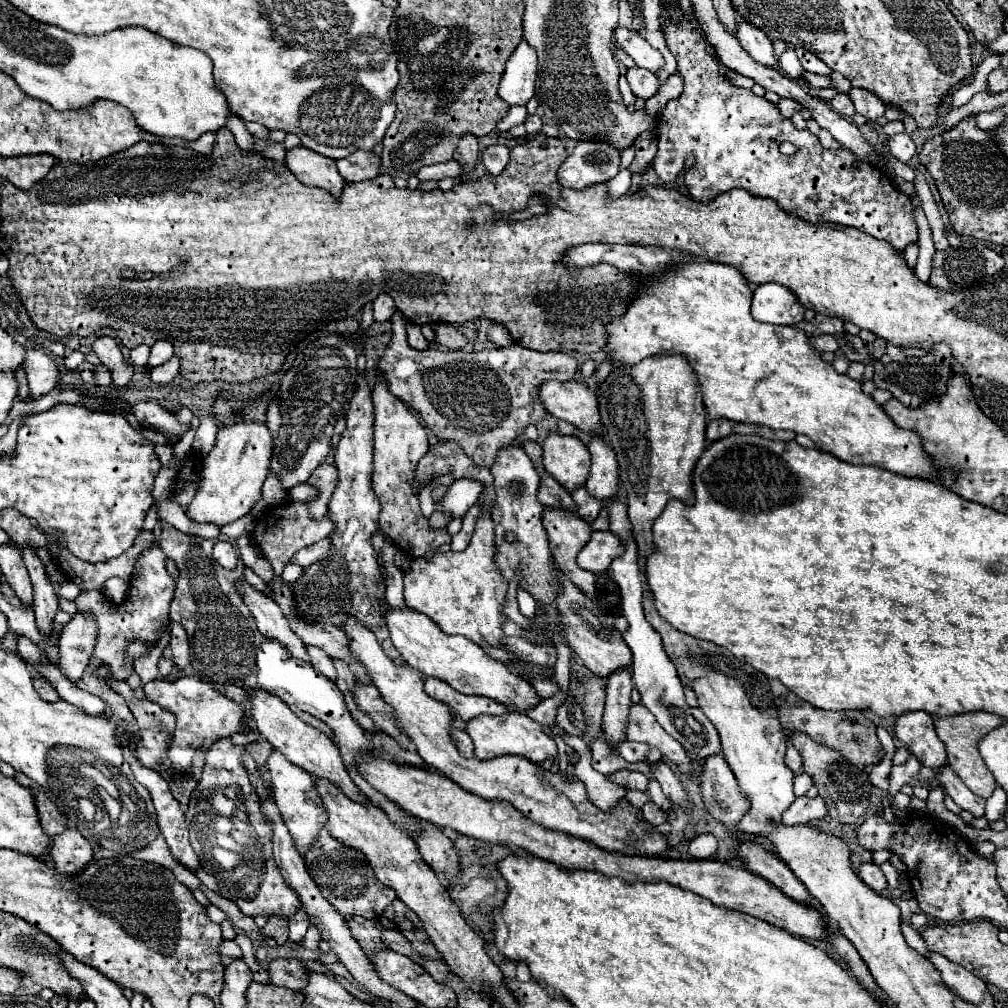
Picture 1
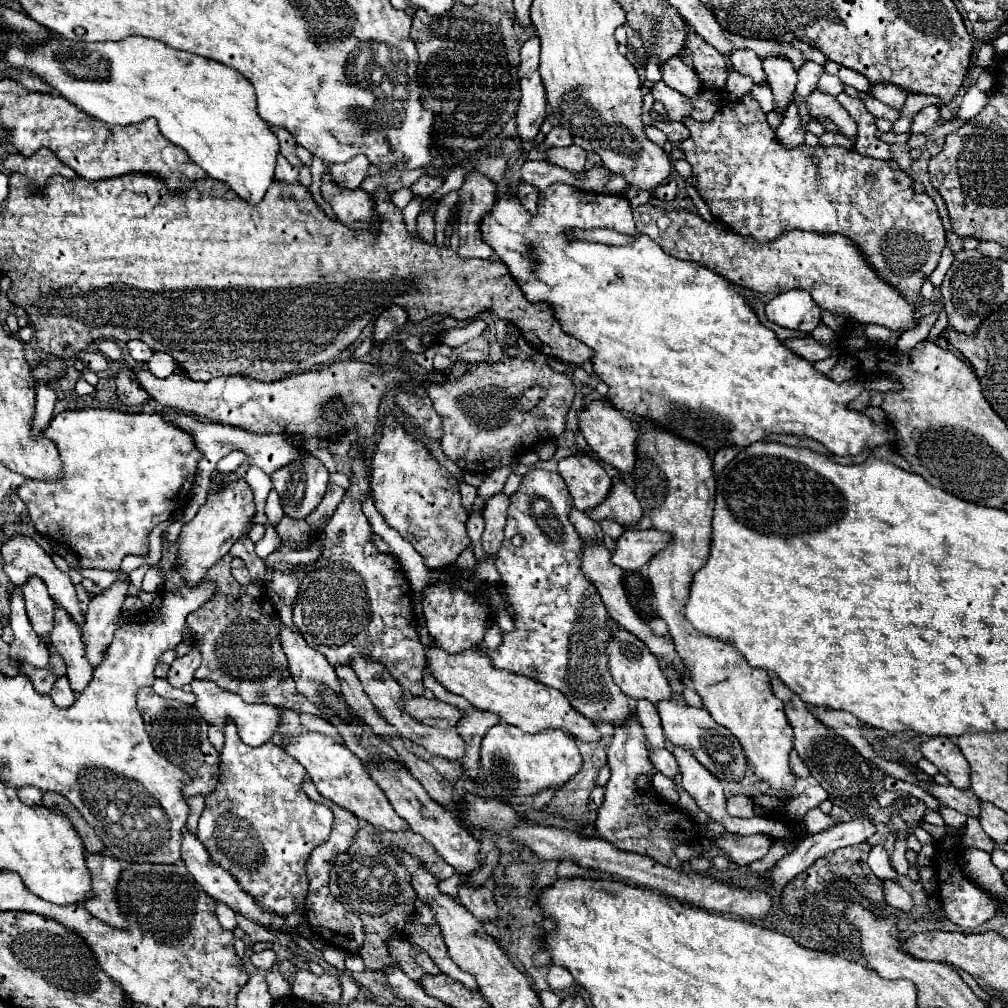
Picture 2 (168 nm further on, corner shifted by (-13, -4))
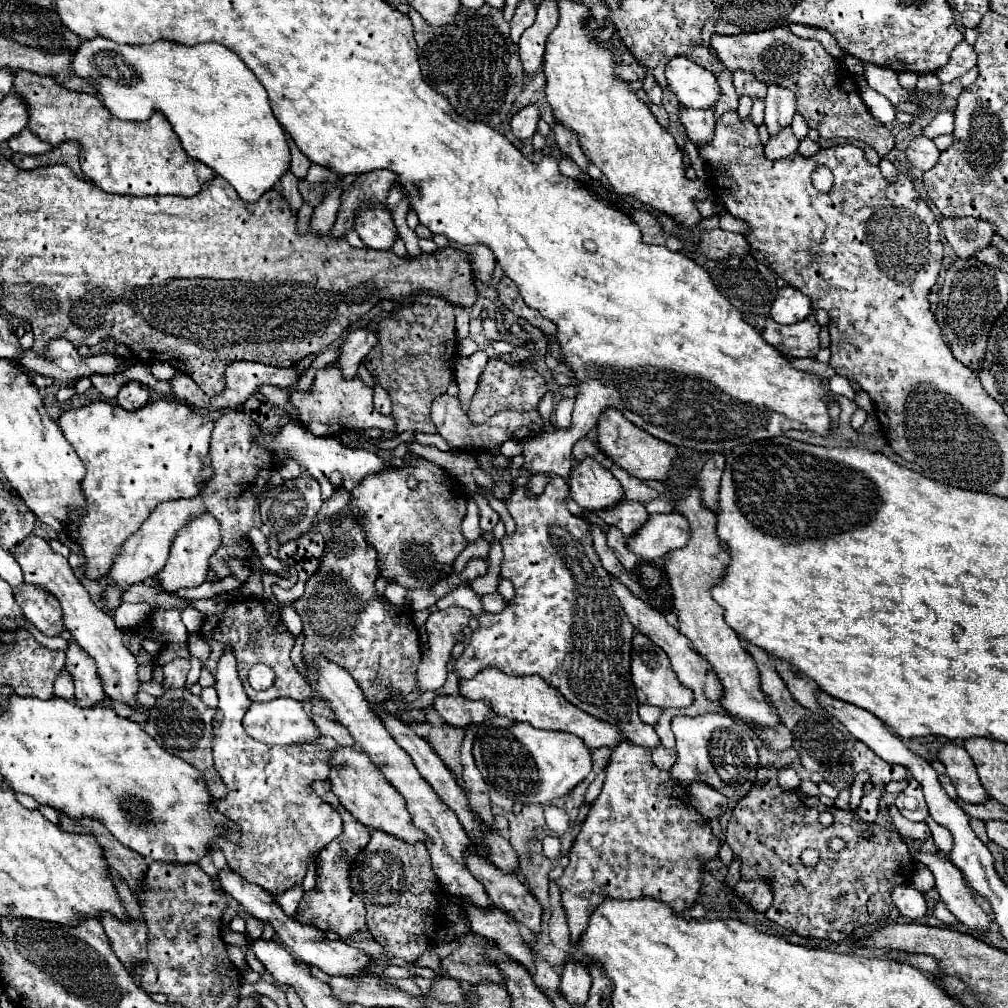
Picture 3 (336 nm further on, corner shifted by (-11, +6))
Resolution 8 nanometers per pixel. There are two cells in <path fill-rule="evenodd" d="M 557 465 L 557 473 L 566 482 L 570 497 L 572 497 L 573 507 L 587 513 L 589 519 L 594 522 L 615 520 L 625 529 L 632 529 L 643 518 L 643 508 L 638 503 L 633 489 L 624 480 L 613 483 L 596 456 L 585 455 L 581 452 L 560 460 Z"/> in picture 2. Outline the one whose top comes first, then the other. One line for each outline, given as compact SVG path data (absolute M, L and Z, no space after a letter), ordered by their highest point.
M579 453L560 460L558 475L566 482L573 507L581 512L598 507L612 490L613 480L594 455Z
M625 481L613 483L606 500L596 508L587 510L589 519L594 522L615 520L625 529L634 528L643 518L643 508L638 503L633 489Z

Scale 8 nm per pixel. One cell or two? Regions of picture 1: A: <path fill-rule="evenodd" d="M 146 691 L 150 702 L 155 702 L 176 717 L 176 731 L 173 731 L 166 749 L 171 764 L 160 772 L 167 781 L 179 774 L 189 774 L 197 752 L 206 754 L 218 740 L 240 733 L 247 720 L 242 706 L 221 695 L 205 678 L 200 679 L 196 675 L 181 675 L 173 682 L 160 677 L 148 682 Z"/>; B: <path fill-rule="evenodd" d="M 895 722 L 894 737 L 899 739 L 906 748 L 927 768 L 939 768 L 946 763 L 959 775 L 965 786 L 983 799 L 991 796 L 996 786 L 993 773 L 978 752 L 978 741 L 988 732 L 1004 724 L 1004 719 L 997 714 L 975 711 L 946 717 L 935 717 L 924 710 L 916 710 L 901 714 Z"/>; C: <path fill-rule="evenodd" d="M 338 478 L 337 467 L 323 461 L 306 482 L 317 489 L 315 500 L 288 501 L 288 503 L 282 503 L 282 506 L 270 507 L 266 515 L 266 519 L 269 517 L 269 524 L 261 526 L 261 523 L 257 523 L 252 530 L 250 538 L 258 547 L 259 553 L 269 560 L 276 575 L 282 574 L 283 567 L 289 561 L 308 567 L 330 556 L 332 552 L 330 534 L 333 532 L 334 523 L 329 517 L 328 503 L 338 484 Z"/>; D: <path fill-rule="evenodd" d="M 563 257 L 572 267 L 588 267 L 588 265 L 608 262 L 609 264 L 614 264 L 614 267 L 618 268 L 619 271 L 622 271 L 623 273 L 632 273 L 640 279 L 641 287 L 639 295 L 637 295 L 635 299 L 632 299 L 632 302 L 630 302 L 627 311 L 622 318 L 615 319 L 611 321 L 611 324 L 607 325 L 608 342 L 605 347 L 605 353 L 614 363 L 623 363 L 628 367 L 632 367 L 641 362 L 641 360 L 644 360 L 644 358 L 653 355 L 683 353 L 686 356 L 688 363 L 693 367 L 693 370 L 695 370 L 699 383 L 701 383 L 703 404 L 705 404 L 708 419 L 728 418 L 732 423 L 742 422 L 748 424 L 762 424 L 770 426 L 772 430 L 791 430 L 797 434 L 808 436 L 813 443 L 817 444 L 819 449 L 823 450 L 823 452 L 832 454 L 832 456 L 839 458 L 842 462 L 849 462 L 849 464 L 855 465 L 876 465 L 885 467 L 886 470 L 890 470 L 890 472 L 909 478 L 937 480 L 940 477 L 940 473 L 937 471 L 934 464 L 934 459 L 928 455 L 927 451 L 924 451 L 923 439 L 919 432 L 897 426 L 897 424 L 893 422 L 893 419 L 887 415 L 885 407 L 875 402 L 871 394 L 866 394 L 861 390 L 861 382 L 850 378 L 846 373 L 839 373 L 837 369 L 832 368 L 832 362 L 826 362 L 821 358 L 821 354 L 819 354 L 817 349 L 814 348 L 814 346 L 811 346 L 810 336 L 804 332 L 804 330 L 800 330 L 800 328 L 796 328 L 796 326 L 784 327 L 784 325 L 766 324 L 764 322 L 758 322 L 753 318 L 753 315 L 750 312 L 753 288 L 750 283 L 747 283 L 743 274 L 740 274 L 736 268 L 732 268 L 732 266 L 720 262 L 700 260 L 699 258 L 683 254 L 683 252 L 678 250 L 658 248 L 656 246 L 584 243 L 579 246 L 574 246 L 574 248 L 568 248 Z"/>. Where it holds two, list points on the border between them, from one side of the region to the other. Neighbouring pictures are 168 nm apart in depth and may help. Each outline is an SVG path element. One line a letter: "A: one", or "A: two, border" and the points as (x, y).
A: one
B: two, border (935, 717), (933, 719), (933, 727), (936, 735), (942, 741), (947, 762)
C: two, border (329, 537), (327, 536), (302, 547), (292, 556), (292, 560)
D: one

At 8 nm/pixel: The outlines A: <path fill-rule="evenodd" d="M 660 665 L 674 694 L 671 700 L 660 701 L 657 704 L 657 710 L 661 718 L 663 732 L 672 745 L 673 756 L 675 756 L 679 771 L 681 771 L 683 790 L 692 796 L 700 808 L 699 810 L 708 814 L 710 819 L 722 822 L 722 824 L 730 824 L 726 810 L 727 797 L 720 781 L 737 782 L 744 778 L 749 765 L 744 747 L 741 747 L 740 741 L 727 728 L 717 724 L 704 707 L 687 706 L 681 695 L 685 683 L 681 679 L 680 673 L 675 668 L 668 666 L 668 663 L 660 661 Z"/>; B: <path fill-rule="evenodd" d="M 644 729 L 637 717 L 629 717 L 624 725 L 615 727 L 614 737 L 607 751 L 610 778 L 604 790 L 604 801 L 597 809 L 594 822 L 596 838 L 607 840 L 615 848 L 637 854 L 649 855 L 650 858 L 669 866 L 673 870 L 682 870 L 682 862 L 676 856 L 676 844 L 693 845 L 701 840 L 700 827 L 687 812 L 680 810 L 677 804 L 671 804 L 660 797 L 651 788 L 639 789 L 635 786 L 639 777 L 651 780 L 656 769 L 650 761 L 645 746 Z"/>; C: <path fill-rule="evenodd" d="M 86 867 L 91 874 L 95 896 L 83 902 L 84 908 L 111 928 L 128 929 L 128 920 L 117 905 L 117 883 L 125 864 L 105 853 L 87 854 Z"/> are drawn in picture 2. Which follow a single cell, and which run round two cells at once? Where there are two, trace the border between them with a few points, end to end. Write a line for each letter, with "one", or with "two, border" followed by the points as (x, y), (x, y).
A: two, border (672, 747), (678, 746), (686, 749), (719, 781)
B: one
C: one

